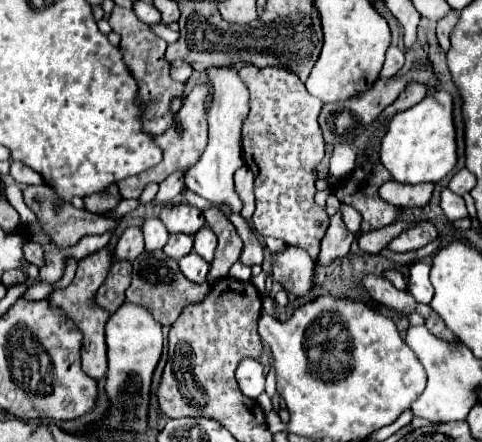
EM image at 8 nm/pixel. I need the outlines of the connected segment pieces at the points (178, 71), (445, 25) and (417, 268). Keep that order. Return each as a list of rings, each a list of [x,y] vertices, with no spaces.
[[[180,59],[171,63],[170,75],[176,81],[186,83],[190,78],[192,71],[192,67]]]
[[[459,11],[447,13],[443,19],[437,21],[437,39],[439,39],[439,45],[443,47],[443,51],[449,51],[449,47],[451,47],[449,45],[449,33],[457,21],[459,21]]]
[[[415,261],[409,267],[409,279],[407,279],[407,291],[419,301],[419,303],[429,303],[433,297],[431,281],[429,281],[429,269],[431,265],[425,261]]]

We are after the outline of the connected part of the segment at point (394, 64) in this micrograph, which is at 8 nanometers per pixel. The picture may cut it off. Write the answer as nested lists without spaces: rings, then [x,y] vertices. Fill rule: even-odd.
[[[389,47],[379,77],[393,77],[393,75],[397,75],[397,73],[401,71],[403,63],[405,63],[405,59],[403,59],[403,51],[401,51],[399,47]]]

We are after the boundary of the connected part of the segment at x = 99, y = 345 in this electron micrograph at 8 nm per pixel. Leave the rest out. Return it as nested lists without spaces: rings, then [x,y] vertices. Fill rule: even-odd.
[[[101,249],[89,257],[85,257],[83,261],[79,261],[79,267],[77,267],[77,273],[75,273],[75,279],[71,281],[71,285],[67,289],[57,289],[51,293],[49,301],[53,307],[61,307],[69,317],[71,321],[75,321],[75,325],[81,329],[83,333],[83,349],[81,349],[81,359],[83,359],[83,371],[99,381],[105,373],[107,373],[107,347],[105,347],[105,323],[109,319],[109,313],[99,309],[99,305],[95,305],[95,293],[97,289],[101,287],[101,283],[105,281],[107,277],[107,271],[111,267],[111,261],[109,261],[109,251],[107,249]]]

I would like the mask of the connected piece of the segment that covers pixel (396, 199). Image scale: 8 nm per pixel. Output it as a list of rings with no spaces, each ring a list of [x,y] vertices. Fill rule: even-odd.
[[[387,181],[379,195],[395,205],[395,207],[423,207],[429,203],[435,183],[419,183],[419,185],[403,185],[399,181]]]

